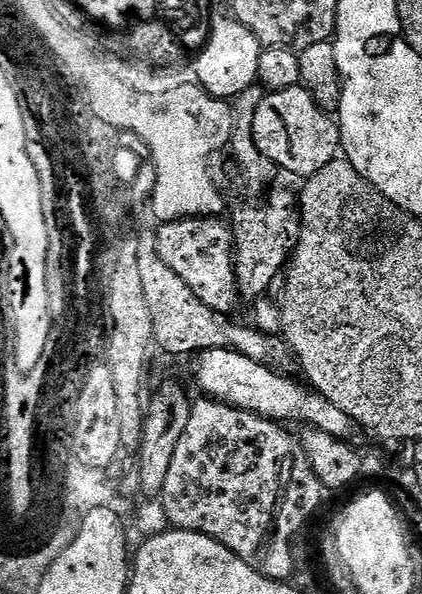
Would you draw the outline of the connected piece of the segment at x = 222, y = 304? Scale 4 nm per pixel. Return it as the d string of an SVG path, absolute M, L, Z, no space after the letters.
M202 217L177 219L174 223L162 223L156 229L157 252L163 257L167 269L175 269L175 273L187 281L191 293L212 311L224 315L233 313L239 304L239 292L233 268L232 226L221 217Z

